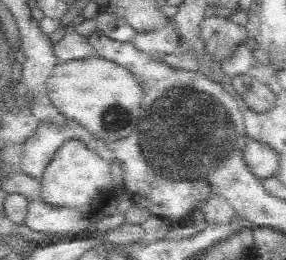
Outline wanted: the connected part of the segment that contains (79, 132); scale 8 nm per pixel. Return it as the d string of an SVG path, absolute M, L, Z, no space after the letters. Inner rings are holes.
M67 119L65 127L56 123L39 124L35 133L22 143L20 170L25 175L40 180L55 152L63 145L64 141L71 138L81 139L85 147L92 149L111 165L116 160L115 152L107 147L103 141L91 137L83 126Z

